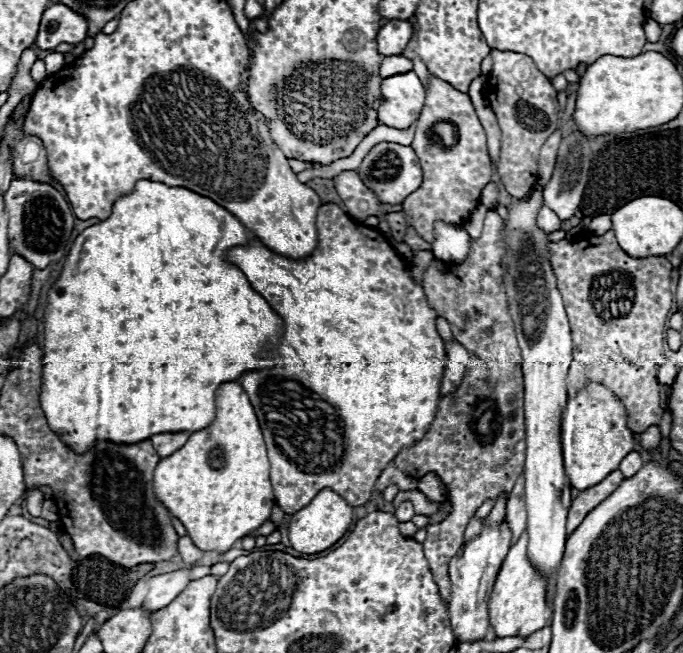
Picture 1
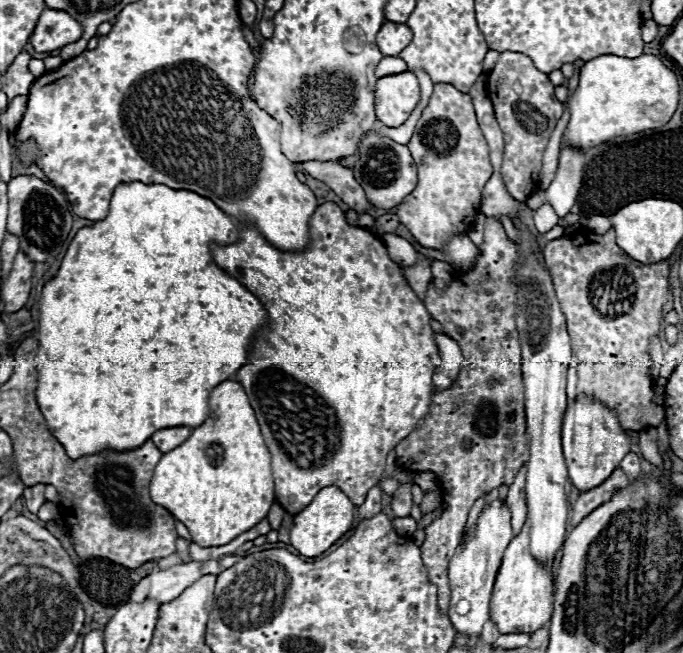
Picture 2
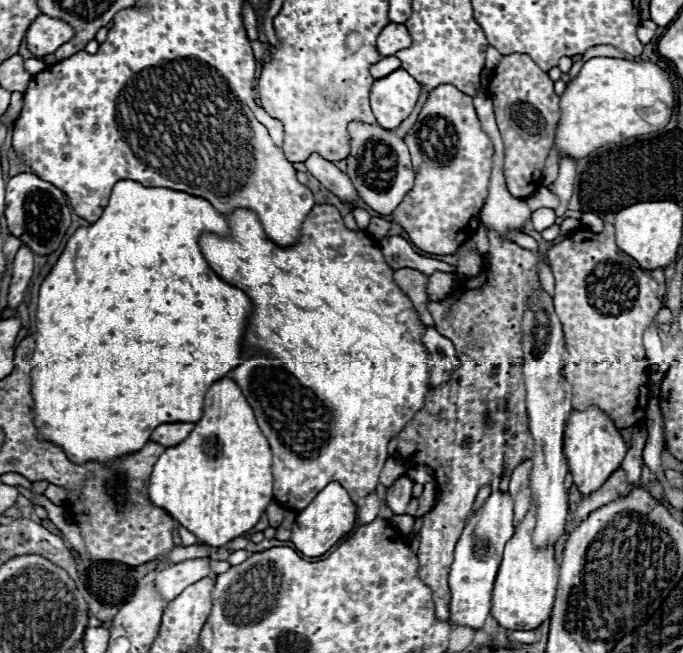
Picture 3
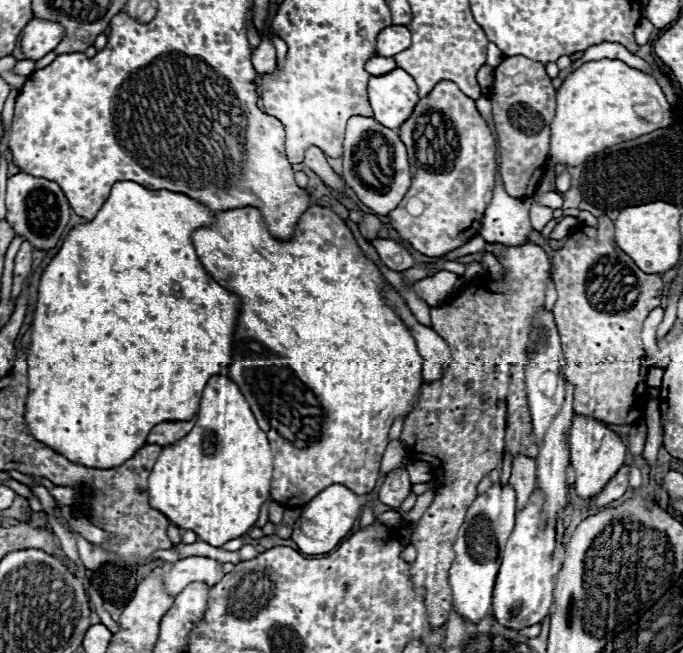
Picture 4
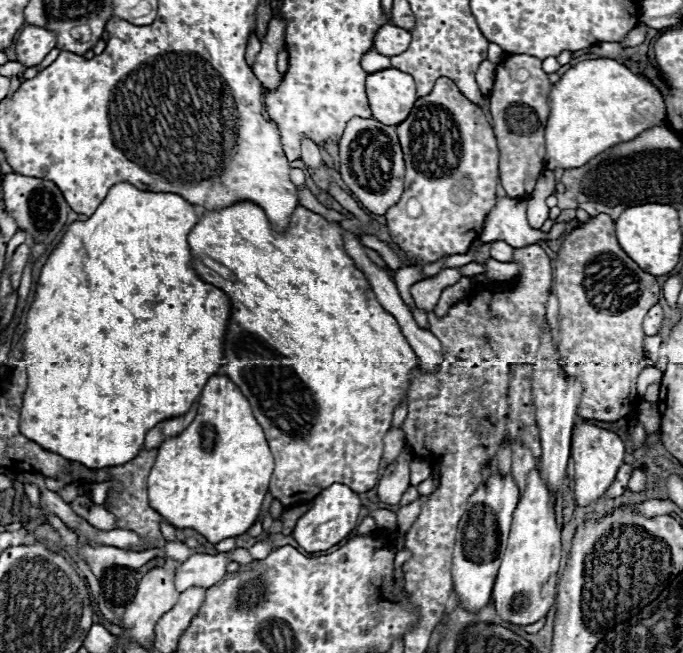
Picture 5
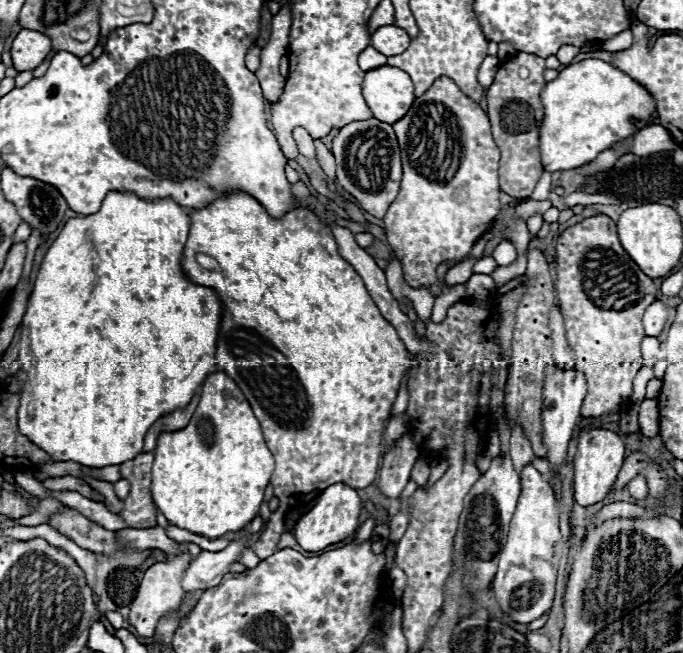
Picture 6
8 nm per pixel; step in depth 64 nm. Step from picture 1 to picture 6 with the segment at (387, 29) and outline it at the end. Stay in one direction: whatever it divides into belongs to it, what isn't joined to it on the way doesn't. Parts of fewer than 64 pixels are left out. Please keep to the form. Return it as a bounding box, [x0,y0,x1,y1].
[372,26,410,56]

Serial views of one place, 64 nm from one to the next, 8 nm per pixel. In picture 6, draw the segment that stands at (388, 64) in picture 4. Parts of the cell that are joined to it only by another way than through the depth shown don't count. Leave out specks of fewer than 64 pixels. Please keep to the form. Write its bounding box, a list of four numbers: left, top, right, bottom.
[358,46,386,72]

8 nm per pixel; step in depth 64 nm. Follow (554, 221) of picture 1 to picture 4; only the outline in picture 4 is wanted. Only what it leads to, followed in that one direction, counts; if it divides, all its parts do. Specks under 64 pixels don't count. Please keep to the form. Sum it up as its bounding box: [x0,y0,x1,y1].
[530,204,552,232]

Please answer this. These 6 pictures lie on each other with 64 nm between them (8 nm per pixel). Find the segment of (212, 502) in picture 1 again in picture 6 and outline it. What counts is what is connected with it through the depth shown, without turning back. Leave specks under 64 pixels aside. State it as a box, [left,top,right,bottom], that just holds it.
[152,372,274,540]

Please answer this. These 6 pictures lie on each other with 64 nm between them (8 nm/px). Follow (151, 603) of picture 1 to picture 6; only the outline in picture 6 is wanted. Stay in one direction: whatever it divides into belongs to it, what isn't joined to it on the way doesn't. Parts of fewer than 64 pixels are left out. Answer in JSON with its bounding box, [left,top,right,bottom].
[182,542,246,592]

